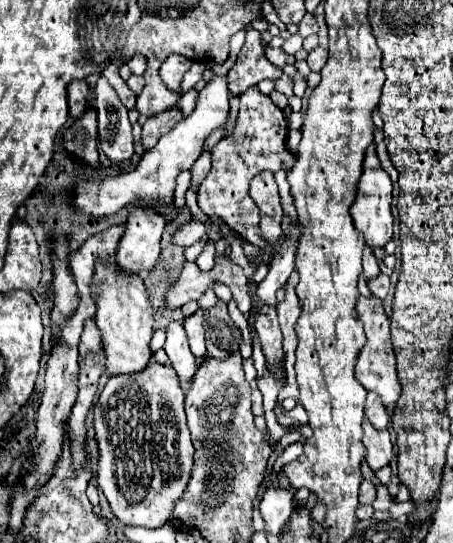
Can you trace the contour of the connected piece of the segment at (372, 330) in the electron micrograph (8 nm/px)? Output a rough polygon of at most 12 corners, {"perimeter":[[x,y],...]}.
{"perimeter":[[359,298],[367,344],[355,376],[395,408],[401,384],[395,372],[383,302]]}

